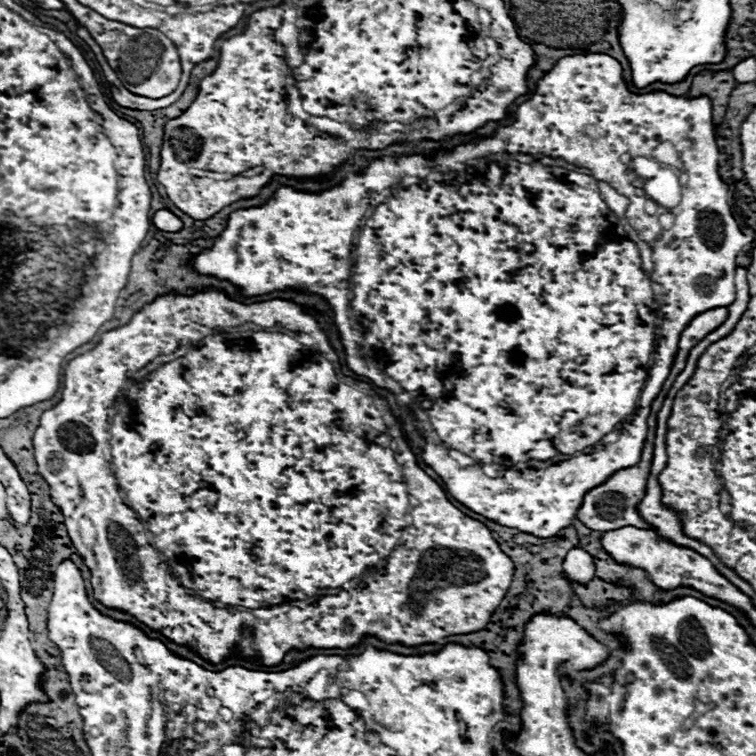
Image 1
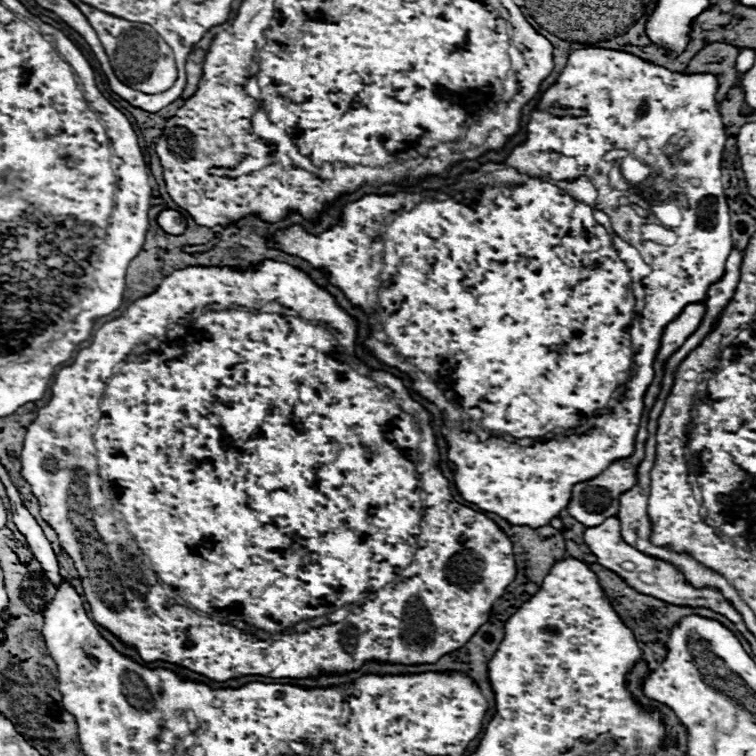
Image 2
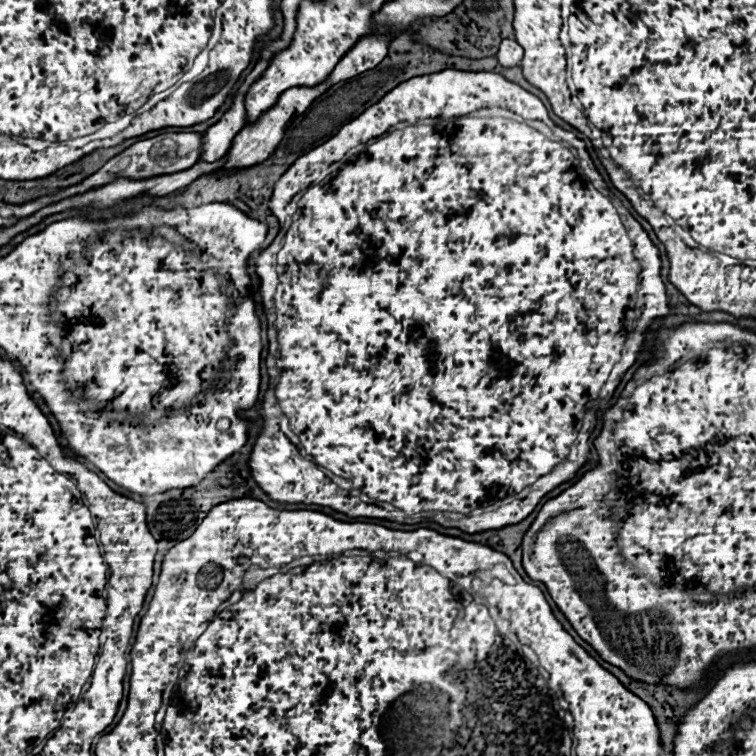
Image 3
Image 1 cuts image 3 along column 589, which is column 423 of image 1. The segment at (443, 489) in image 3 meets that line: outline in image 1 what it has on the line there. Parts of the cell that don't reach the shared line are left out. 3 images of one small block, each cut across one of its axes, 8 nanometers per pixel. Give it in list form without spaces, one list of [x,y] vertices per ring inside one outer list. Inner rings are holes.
[[[574,54],[574,56],[564,56],[564,58],[560,58],[560,60],[558,60],[558,62],[556,62],[556,64],[554,64],[554,66],[552,66],[552,70],[548,70],[548,72],[546,72],[546,74],[544,74],[544,76],[542,76],[542,78],[540,78],[540,80],[538,80],[538,82],[536,82],[536,88],[534,88],[534,94],[532,94],[532,98],[530,98],[530,100],[528,100],[528,102],[522,102],[522,104],[518,104],[518,106],[516,106],[516,114],[514,114],[514,120],[512,120],[512,122],[510,122],[510,124],[508,124],[508,126],[498,126],[498,128],[496,128],[496,130],[494,130],[494,134],[492,134],[492,136],[490,136],[490,138],[476,138],[476,139],[473,139],[473,140],[471,140],[471,141],[470,141],[470,142],[468,142],[468,143],[466,143],[466,144],[462,144],[462,145],[459,145],[459,146],[457,146],[457,147],[456,147],[456,148],[455,148],[455,149],[454,149],[454,152],[453,152],[453,150],[451,150],[451,151],[446,151],[446,152],[445,152],[445,151],[442,151],[442,150],[439,150],[439,151],[437,151],[437,152],[435,152],[435,154],[434,154],[434,160],[436,160],[436,162],[437,162],[437,163],[436,163],[436,164],[437,164],[437,166],[439,166],[439,167],[440,167],[440,172],[441,172],[441,171],[442,171],[442,172],[450,172],[450,170],[457,170],[457,165],[454,165],[454,164],[458,164],[458,163],[459,163],[459,164],[464,164],[464,172],[456,172],[456,174],[440,174],[440,172],[434,172],[434,170],[432,170],[432,172],[430,172],[430,168],[431,168],[431,163],[429,163],[429,161],[428,161],[428,160],[429,160],[429,159],[428,159],[428,157],[424,157],[424,156],[423,156],[423,155],[400,155],[400,156],[386,156],[386,158],[364,158],[364,166],[362,166],[362,172],[360,172],[360,174],[352,174],[352,176],[348,176],[348,178],[344,178],[344,180],[342,180],[342,182],[340,182],[340,184],[336,184],[336,186],[332,186],[332,188],[328,188],[328,190],[322,190],[322,192],[302,192],[302,190],[294,190],[294,188],[292,188],[292,186],[290,186],[290,184],[280,184],[280,186],[278,186],[278,190],[276,190],[276,192],[274,192],[274,196],[272,196],[272,198],[270,198],[270,200],[268,200],[268,202],[266,202],[266,204],[262,204],[262,206],[252,206],[252,208],[240,208],[240,210],[234,210],[234,212],[232,212],[232,214],[230,214],[230,218],[228,218],[228,224],[226,224],[226,228],[224,228],[224,232],[222,232],[222,234],[220,234],[220,236],[218,236],[218,238],[216,238],[216,240],[214,240],[214,246],[212,246],[212,248],[204,248],[204,250],[200,250],[200,252],[198,252],[198,254],[196,254],[196,256],[194,256],[194,258],[192,258],[192,266],[194,266],[194,270],[196,270],[196,272],[198,272],[198,274],[204,274],[204,276],[214,276],[214,278],[218,278],[218,280],[228,280],[228,282],[232,282],[232,284],[234,284],[234,286],[236,286],[236,288],[238,288],[238,294],[240,294],[240,296],[242,296],[242,298],[252,298],[252,296],[262,296],[262,294],[270,294],[270,292],[274,292],[274,290],[294,290],[294,292],[310,292],[310,294],[318,294],[318,296],[322,296],[322,298],[324,298],[324,300],[326,300],[326,302],[328,302],[328,306],[330,306],[330,310],[332,310],[332,312],[334,312],[334,326],[336,326],[336,330],[338,330],[338,332],[340,332],[340,342],[342,342],[342,346],[344,346],[344,348],[346,348],[346,350],[350,350],[350,352],[352,352],[352,350],[354,350],[354,340],[360,340],[360,342],[358,342],[358,344],[360,344],[360,356],[362,356],[362,358],[368,358],[368,360],[372,360],[372,362],[374,362],[374,366],[376,366],[376,368],[378,368],[378,370],[380,370],[380,372],[384,372],[384,374],[386,374],[386,376],[390,376],[390,378],[392,378],[392,380],[396,380],[396,382],[398,382],[398,384],[400,384],[400,388],[402,388],[402,390],[406,390],[406,392],[410,392],[410,394],[414,394],[414,396],[416,396],[416,398],[418,398],[418,400],[422,400],[422,402],[430,402],[430,404],[434,404],[434,406],[432,406],[432,408],[430,408],[430,414],[428,414],[428,416],[430,416],[430,424],[432,424],[432,430],[434,430],[434,432],[436,432],[436,434],[438,434],[438,436],[440,436],[440,438],[442,438],[442,445],[436,445],[436,444],[432,444],[432,443],[425,443],[425,444],[424,444],[424,445],[423,445],[423,452],[422,452],[422,455],[423,455],[423,459],[424,459],[424,462],[426,462],[426,464],[428,464],[428,466],[430,466],[430,468],[432,468],[432,470],[434,470],[434,472],[436,472],[436,474],[438,474],[438,476],[440,476],[440,478],[442,478],[442,480],[444,480],[444,484],[446,484],[446,490],[448,490],[448,492],[450,492],[450,494],[452,494],[452,496],[454,496],[454,498],[456,498],[456,500],[458,500],[458,502],[462,502],[462,504],[464,504],[464,506],[466,506],[466,508],[470,508],[470,510],[472,510],[472,512],[476,512],[476,514],[482,514],[482,516],[486,516],[486,518],[490,518],[490,520],[494,520],[494,522],[500,522],[500,524],[502,524],[502,526],[508,526],[508,528],[516,528],[516,530],[520,530],[520,532],[526,532],[526,534],[534,534],[534,536],[538,536],[538,538],[552,538],[552,536],[554,536],[554,534],[558,534],[558,532],[560,532],[560,530],[562,530],[562,528],[566,528],[566,526],[570,526],[570,524],[572,524],[572,520],[574,520],[574,518],[576,518],[576,514],[578,514],[578,510],[580,510],[580,506],[582,506],[582,500],[584,500],[584,494],[586,494],[586,492],[588,492],[588,490],[592,490],[592,488],[596,488],[596,486],[602,486],[602,484],[604,484],[604,482],[606,482],[606,480],[608,480],[608,476],[612,476],[612,474],[616,474],[616,472],[618,472],[618,470],[624,470],[624,468],[630,468],[630,466],[636,466],[636,464],[638,464],[638,460],[640,460],[640,454],[642,454],[642,448],[644,448],[644,442],[646,442],[646,432],[648,432],[648,426],[646,426],[646,418],[648,418],[648,414],[650,414],[650,412],[648,412],[648,410],[650,410],[650,404],[652,404],[652,400],[654,400],[654,398],[656,398],[656,396],[658,396],[658,392],[660,392],[660,390],[662,390],[662,384],[664,384],[664,380],[666,380],[666,376],[668,376],[668,372],[670,372],[670,368],[672,368],[672,362],[674,362],[674,356],[676,356],[676,352],[678,352],[678,338],[680,338],[680,336],[676,336],[676,334],[678,334],[678,332],[682,332],[682,330],[684,330],[684,328],[686,328],[686,326],[688,326],[688,324],[690,324],[690,322],[692,322],[692,318],[694,318],[694,316],[698,316],[698,314],[702,314],[702,312],[706,312],[706,310],[712,310],[712,308],[720,308],[720,306],[730,306],[730,304],[732,304],[732,302],[734,302],[734,300],[736,300],[736,284],[734,284],[734,272],[736,272],[736,268],[738,268],[738,264],[736,264],[736,256],[738,256],[738,252],[740,252],[740,250],[742,250],[742,246],[744,246],[744,244],[748,244],[748,240],[746,240],[746,236],[744,236],[744,234],[742,234],[742,232],[740,232],[740,226],[738,226],[738,222],[736,222],[736,220],[734,220],[734,216],[732,216],[732,212],[730,212],[730,206],[728,206],[728,186],[726,186],[726,184],[724,184],[724,182],[722,182],[722,178],[720,178],[720,174],[718,174],[718,148],[716,148],[716,138],[714,138],[714,124],[712,124],[712,104],[710,104],[710,100],[708,100],[708,98],[706,98],[706,96],[700,96],[700,98],[676,98],[676,96],[670,96],[670,94],[666,94],[666,92],[650,92],[650,94],[644,94],[644,96],[642,96],[642,94],[634,94],[634,92],[630,92],[630,90],[628,90],[628,86],[626,86],[626,82],[624,82],[624,80],[622,80],[622,66],[620,66],[620,62],[618,62],[618,60],[614,60],[614,58],[612,58],[612,56],[608,56],[608,54]],[[664,140],[668,140],[668,142],[672,142],[672,144],[673,144],[673,145],[674,145],[674,146],[675,146],[675,148],[676,148],[676,150],[677,150],[677,152],[678,152],[678,154],[679,154],[679,155],[680,155],[680,158],[681,158],[681,159],[682,159],[682,160],[683,160],[683,161],[684,161],[684,167],[685,167],[685,168],[686,168],[686,172],[688,172],[688,182],[686,182],[686,184],[682,184],[682,200],[680,200],[680,204],[678,204],[678,210],[676,210],[676,218],[674,218],[674,224],[672,224],[672,228],[670,228],[670,230],[664,230],[664,228],[662,228],[662,226],[660,226],[660,224],[658,224],[658,218],[656,218],[656,216],[650,216],[650,214],[648,214],[648,224],[642,224],[642,226],[640,226],[640,230],[635,230],[635,229],[634,229],[634,228],[633,228],[633,227],[631,227],[631,226],[630,226],[630,225],[629,225],[629,223],[628,223],[628,222],[627,222],[627,219],[626,219],[626,218],[625,218],[625,216],[624,216],[624,214],[625,214],[625,212],[626,212],[626,208],[627,208],[627,206],[630,206],[630,198],[628,198],[628,190],[630,190],[630,188],[632,188],[632,190],[634,190],[634,194],[636,194],[636,190],[637,190],[637,189],[643,189],[643,185],[642,185],[642,184],[641,184],[641,183],[640,183],[640,182],[639,182],[639,181],[638,181],[638,180],[635,180],[635,181],[634,181],[634,182],[632,182],[632,183],[631,183],[631,184],[629,184],[629,185],[628,185],[628,174],[626,174],[626,170],[628,170],[628,164],[624,164],[624,162],[622,162],[622,156],[624,156],[624,154],[630,154],[630,156],[632,156],[632,158],[636,158],[636,156],[642,156],[642,158],[652,158],[652,152],[654,152],[654,148],[656,148],[656,146],[658,146],[658,144],[660,144],[660,142],[664,142]],[[501,150],[528,150],[528,154],[544,154],[544,156],[543,156],[543,157],[538,157],[538,156],[531,156],[531,155],[527,155],[527,154],[525,154],[525,155],[521,155],[521,154],[514,154],[514,155],[512,155],[512,157],[513,157],[513,158],[498,158],[498,156],[496,156],[496,158],[494,158],[494,162],[488,162],[488,160],[490,160],[490,158],[484,158],[484,157],[488,157],[488,156],[491,156],[491,155],[494,155],[494,154],[497,154],[497,153],[500,153],[500,152],[502,152],[502,151],[501,151]],[[550,156],[554,156],[554,158],[553,158],[553,157],[550,157]],[[479,158],[480,158],[480,160],[471,160],[471,159],[479,159]],[[557,158],[564,158],[564,160],[566,160],[566,162],[565,162],[565,161],[563,161],[563,160],[561,160],[561,159],[557,159]],[[514,159],[516,159],[516,160],[514,160]],[[438,160],[442,160],[442,161],[438,161]],[[469,160],[470,160],[470,162],[469,162]],[[518,161],[519,161],[519,162],[518,162]],[[533,162],[534,162],[534,164],[526,164],[526,163],[533,163]],[[538,162],[539,162],[539,163],[541,163],[541,164],[538,164]],[[567,162],[570,162],[570,163],[567,163]],[[572,164],[574,164],[574,165],[572,165]],[[544,165],[547,165],[547,166],[544,166]],[[552,166],[554,166],[554,168],[552,168]],[[558,166],[561,166],[561,167],[563,167],[563,168],[558,168]],[[574,166],[578,166],[578,168],[579,168],[579,172],[574,172],[574,170],[577,170],[577,168],[576,168],[576,167],[574,167]],[[586,168],[588,168],[588,169],[586,169]],[[566,169],[567,169],[567,170],[566,170]],[[589,170],[590,170],[590,172],[592,172],[592,174],[594,174],[594,176],[588,176],[588,174],[589,174]],[[429,173],[430,173],[430,174],[429,174]],[[580,173],[582,173],[582,174],[580,174]],[[502,174],[506,174],[506,176],[504,176],[504,178],[506,178],[506,180],[502,180]],[[427,175],[428,175],[428,176],[427,176]],[[596,178],[598,178],[598,180],[606,180],[606,182],[604,182],[604,181],[599,181],[599,182],[598,182],[598,180],[596,180]],[[421,181],[422,181],[422,184],[417,184],[417,182],[419,182],[419,183],[420,183],[420,182],[421,182]],[[608,182],[610,182],[610,184],[612,184],[612,186],[614,186],[614,184],[616,184],[616,186],[618,186],[618,184],[626,184],[626,186],[625,186],[625,187],[621,187],[621,188],[620,188],[620,187],[619,187],[619,189],[618,189],[618,190],[617,190],[617,192],[616,192],[616,190],[615,190],[615,189],[614,189],[614,188],[612,188],[612,186],[610,186],[610,184],[608,184]],[[411,185],[412,185],[412,186],[411,186]],[[388,186],[390,186],[390,188],[388,188]],[[500,186],[508,186],[508,190],[500,190]],[[598,186],[600,186],[600,188],[598,188]],[[409,187],[410,187],[410,188],[409,188]],[[600,190],[602,190],[602,196],[600,196]],[[618,193],[619,193],[619,194],[618,194]],[[620,194],[621,194],[621,195],[620,195]],[[622,195],[624,195],[624,196],[622,196]],[[626,197],[627,197],[627,198],[628,198],[628,199],[627,199],[627,198],[626,198]],[[602,198],[604,198],[604,200],[606,200],[606,202],[604,202],[604,200],[602,200]],[[628,200],[629,200],[629,204],[628,204]],[[606,204],[608,204],[608,206],[610,206],[610,208],[608,208],[608,206],[606,206]],[[498,206],[500,206],[500,208],[498,208]],[[378,208],[382,208],[382,212],[378,212]],[[610,211],[611,211],[611,212],[610,212]],[[612,213],[613,213],[613,214],[612,214]],[[614,215],[616,215],[616,216],[614,216]],[[618,219],[619,219],[619,221],[620,221],[620,222],[618,222]],[[622,226],[623,226],[623,227],[624,227],[624,228],[622,228]],[[624,229],[625,229],[625,230],[624,230]],[[636,231],[637,231],[637,232],[636,232]],[[637,233],[638,233],[638,234],[637,234]],[[638,235],[639,235],[639,237],[640,237],[640,238],[641,238],[641,239],[642,239],[642,240],[641,240],[641,239],[639,239],[639,237],[638,237]],[[698,238],[700,238],[700,244],[698,244]],[[630,239],[632,239],[632,240],[630,240]],[[643,240],[646,240],[646,242],[645,242],[645,241],[643,241]],[[647,242],[650,242],[650,244],[652,244],[652,247],[651,247],[651,246],[650,246],[650,245],[649,245],[649,244],[648,244],[648,243],[647,243]],[[638,244],[640,244],[640,248],[638,248]],[[652,248],[654,248],[654,254],[653,254],[653,249],[652,249]],[[640,252],[642,252],[642,258],[640,258]],[[698,254],[700,254],[700,258],[698,258]],[[651,257],[652,257],[652,260],[654,260],[654,264],[652,264],[652,260],[651,260]],[[642,260],[644,260],[644,268],[646,268],[646,270],[648,270],[648,272],[652,272],[652,266],[654,266],[654,272],[652,272],[652,278],[654,278],[654,284],[658,284],[658,286],[660,286],[660,300],[656,300],[656,298],[654,298],[654,290],[652,290],[652,280],[650,280],[650,276],[648,276],[648,274],[646,274],[646,270],[644,270],[644,268],[642,268]],[[698,260],[700,260],[700,262],[702,262],[702,264],[696,264],[696,262],[698,262]],[[690,262],[694,262],[694,264],[690,264]],[[700,274],[702,274],[702,278],[706,278],[706,279],[700,279]],[[680,306],[684,306],[684,308],[680,308]],[[492,312],[496,312],[496,314],[492,314]],[[354,334],[356,334],[356,338],[352,338],[352,336],[354,336]],[[346,344],[350,344],[350,346],[346,346]],[[650,360],[652,360],[652,362],[650,362]],[[648,362],[650,362],[650,370],[646,370],[646,366],[648,366]],[[644,384],[646,384],[646,386],[644,386]],[[642,388],[644,388],[644,390],[642,390]],[[638,400],[640,400],[640,402],[638,402]],[[636,404],[638,404],[638,410],[636,410]],[[632,414],[634,414],[634,418],[632,418],[632,420],[628,420],[628,418],[630,418],[630,416],[632,416]],[[626,420],[628,420],[628,422],[626,422]],[[620,424],[622,424],[622,426],[620,426]],[[618,426],[620,426],[620,428],[618,428]],[[616,428],[618,428],[618,434],[620,434],[620,440],[618,440],[618,442],[614,442],[614,444],[600,444],[600,442],[602,442],[602,438],[604,438],[604,436],[606,436],[606,434],[610,434],[610,432],[614,432],[614,430],[616,430]],[[480,438],[482,438],[482,440],[480,440]],[[596,444],[598,444],[598,446],[596,446]],[[442,446],[444,446],[444,448],[448,448],[448,450],[450,450],[450,448],[454,448],[454,450],[458,450],[458,452],[464,452],[464,454],[468,454],[468,456],[470,456],[470,458],[474,458],[474,460],[476,460],[476,462],[486,462],[486,464],[490,464],[490,462],[492,462],[492,460],[494,460],[494,458],[498,458],[498,460],[502,460],[502,464],[504,464],[504,466],[510,466],[510,464],[518,464],[518,462],[530,462],[530,460],[540,460],[540,462],[548,462],[548,460],[552,460],[552,458],[558,458],[558,456],[574,456],[574,454],[576,454],[576,452],[582,452],[582,450],[584,450],[584,448],[592,448],[592,446],[594,446],[594,448],[592,448],[592,450],[590,450],[590,452],[588,452],[588,454],[580,454],[580,456],[574,456],[574,458],[568,458],[568,460],[564,460],[564,462],[558,462],[558,464],[556,464],[556,466],[546,466],[546,468],[544,468],[544,470],[512,470],[512,468],[506,468],[506,470],[504,470],[504,472],[506,472],[506,476],[504,476],[504,478],[498,478],[498,480],[494,480],[494,478],[488,478],[488,476],[484,476],[484,472],[480,472],[480,470],[474,470],[474,466],[470,466],[470,468],[460,468],[460,466],[458,466],[458,462],[456,462],[456,460],[452,460],[452,458],[450,458],[450,456],[448,456],[448,454],[446,454],[446,450],[444,450],[444,448],[442,448]],[[442,450],[444,450],[444,452],[442,452]],[[634,462],[636,462],[636,464],[634,464]]]

